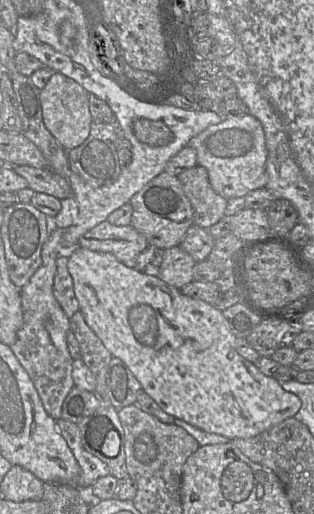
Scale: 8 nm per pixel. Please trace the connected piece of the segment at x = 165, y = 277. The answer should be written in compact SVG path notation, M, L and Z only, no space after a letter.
M179 245L164 249L163 260L159 269L158 278L181 289L193 281L193 269L196 261Z

